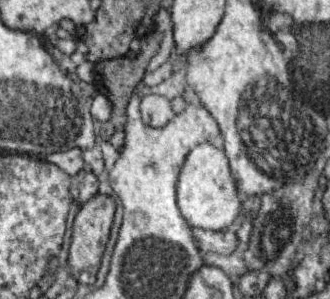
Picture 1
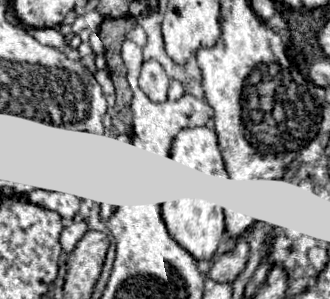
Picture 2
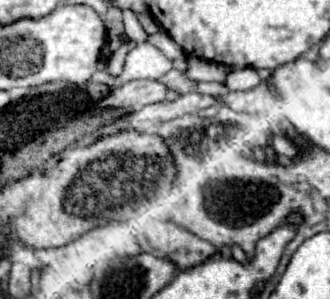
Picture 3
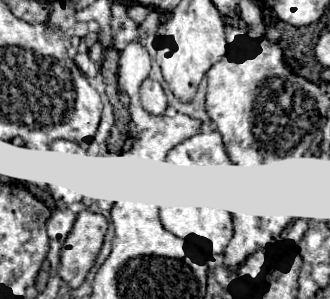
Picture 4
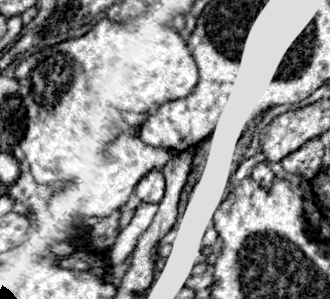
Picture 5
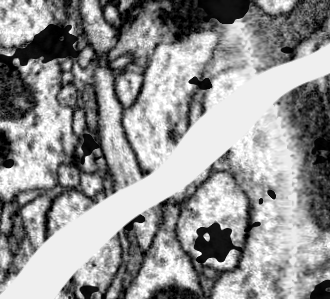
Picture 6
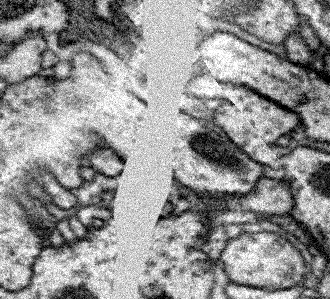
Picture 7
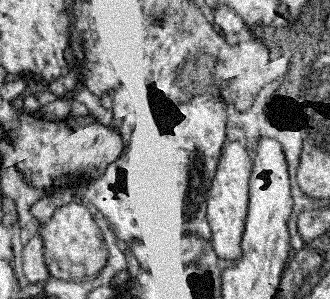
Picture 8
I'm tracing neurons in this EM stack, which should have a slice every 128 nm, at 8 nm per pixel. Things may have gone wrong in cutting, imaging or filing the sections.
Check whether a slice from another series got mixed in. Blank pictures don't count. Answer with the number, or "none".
3

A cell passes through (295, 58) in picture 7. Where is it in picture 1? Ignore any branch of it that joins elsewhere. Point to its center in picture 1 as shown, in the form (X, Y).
(209, 242)

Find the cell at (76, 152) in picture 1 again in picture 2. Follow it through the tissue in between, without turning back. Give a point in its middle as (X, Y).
(66, 204)

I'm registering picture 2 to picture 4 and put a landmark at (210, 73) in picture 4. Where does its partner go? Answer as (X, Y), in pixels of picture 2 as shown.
(209, 63)

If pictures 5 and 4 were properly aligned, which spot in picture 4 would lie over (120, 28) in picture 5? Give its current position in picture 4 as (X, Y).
(254, 249)

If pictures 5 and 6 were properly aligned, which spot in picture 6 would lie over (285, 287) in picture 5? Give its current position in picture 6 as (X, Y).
(0, 90)

